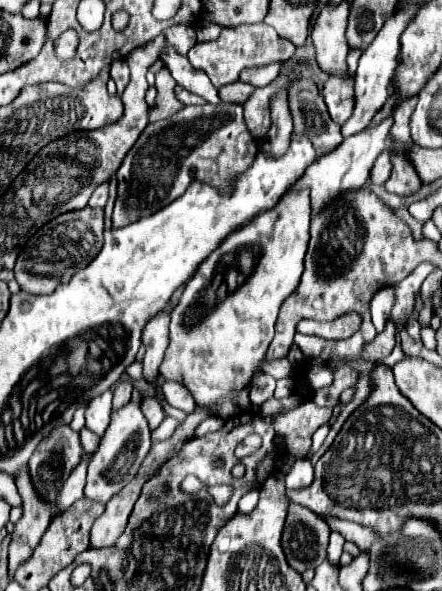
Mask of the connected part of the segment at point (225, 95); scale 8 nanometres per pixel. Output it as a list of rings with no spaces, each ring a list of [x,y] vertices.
[[[232,82],[232,84],[226,84],[226,86],[222,86],[218,92],[220,92],[220,98],[224,100],[224,102],[232,102],[232,104],[244,104],[250,96],[252,96],[252,92],[254,92],[256,88],[254,86],[250,86],[250,84],[244,84],[244,82]]]

